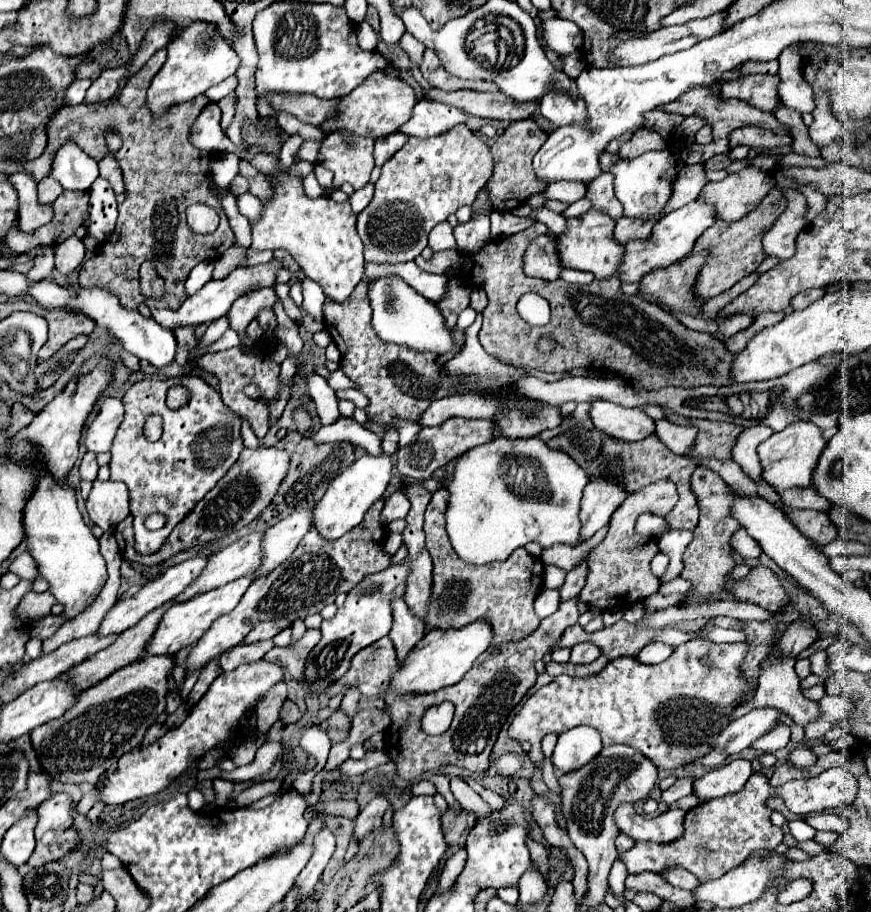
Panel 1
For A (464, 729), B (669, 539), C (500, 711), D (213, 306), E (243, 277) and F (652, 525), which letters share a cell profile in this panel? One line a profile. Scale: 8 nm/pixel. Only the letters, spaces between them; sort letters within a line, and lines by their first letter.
A C
B
D E
F

